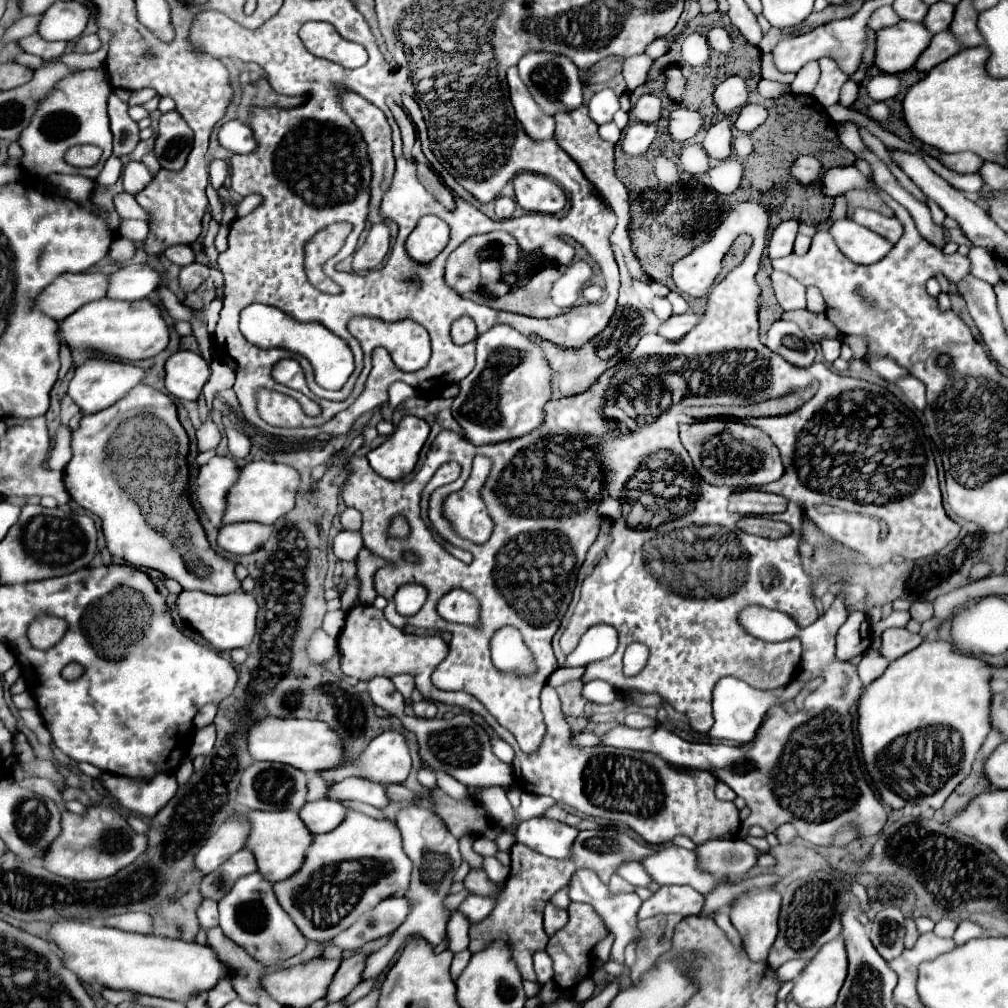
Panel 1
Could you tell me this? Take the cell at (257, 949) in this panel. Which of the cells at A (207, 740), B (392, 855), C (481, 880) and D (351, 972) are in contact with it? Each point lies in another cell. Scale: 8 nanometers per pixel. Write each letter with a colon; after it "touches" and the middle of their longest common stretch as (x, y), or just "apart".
A: apart
B: touches (287, 913)
C: apart
D: apart

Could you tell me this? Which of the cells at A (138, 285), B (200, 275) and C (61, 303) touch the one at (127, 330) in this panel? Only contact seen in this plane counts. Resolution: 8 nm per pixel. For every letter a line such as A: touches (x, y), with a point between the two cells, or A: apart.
A: touches (126, 300)
B: apart
C: touches (79, 308)

